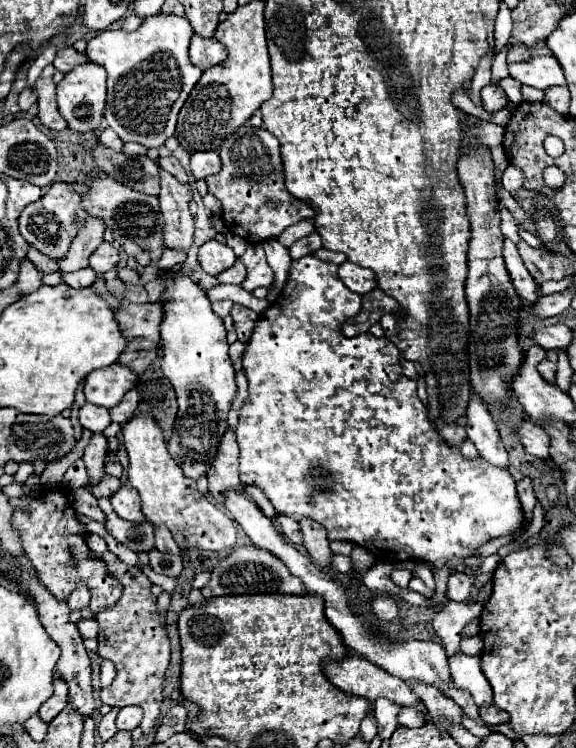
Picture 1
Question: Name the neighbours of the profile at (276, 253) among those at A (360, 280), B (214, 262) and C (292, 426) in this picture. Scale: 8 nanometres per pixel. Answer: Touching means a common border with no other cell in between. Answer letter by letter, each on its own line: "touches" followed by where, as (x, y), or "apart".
A: apart
B: apart
C: touches (287, 277)

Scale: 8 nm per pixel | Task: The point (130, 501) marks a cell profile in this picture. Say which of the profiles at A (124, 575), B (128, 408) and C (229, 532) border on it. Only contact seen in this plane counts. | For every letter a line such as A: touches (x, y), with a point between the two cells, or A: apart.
A: apart
B: apart
C: touches (140, 500)

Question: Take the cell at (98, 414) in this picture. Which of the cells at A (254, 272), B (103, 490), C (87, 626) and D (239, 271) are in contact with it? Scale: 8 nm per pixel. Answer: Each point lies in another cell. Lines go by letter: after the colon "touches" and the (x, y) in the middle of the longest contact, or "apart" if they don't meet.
A: apart
B: apart
C: apart
D: apart

